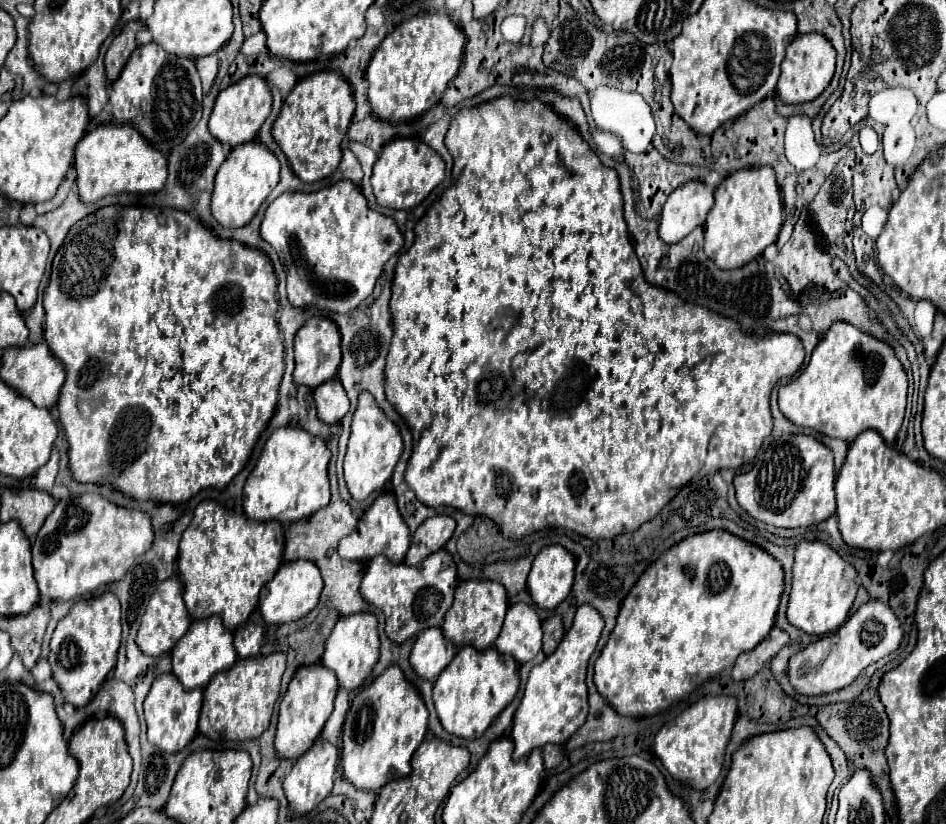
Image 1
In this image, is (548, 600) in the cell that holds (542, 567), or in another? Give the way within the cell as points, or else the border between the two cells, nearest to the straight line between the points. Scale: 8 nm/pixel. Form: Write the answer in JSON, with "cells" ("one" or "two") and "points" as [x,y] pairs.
{"cells":"one","points":[[560,591]]}

